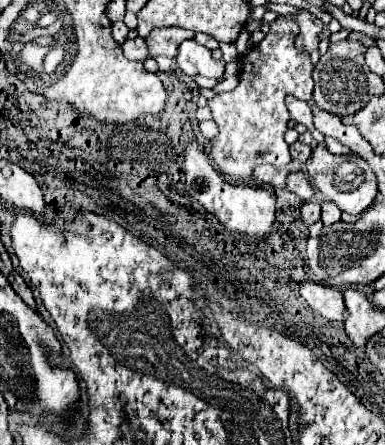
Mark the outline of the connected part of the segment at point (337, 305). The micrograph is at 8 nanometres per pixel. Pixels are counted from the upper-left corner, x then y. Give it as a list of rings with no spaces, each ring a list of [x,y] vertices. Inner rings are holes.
[[[307,281],[301,285],[299,293],[313,311],[329,321],[345,321],[345,317],[349,317],[343,305],[343,293],[339,289]]]

